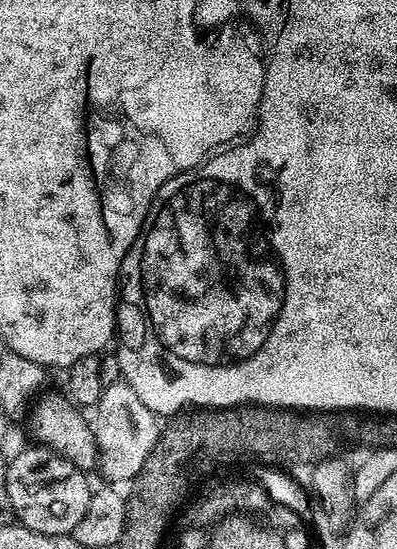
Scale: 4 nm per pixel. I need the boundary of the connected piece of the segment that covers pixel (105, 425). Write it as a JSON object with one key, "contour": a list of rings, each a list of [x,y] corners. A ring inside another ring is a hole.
{"contour":[[[119,381],[103,386],[100,401],[92,411],[92,426],[94,440],[98,446],[100,471],[110,478],[107,480],[133,481],[138,476],[144,461],[148,461],[152,453],[152,447],[157,443],[160,434],[158,423],[159,416],[155,415],[152,409],[148,409],[144,401],[140,401],[140,396],[136,389],[132,389],[132,385]]]}

